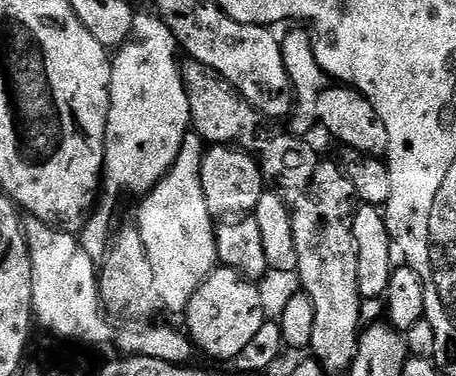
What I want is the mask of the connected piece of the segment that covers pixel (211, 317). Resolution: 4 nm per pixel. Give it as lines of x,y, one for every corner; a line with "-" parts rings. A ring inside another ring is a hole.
224,268
214,269
203,280
203,284
191,296
189,306
183,311
183,318
189,327
187,333
196,349
209,358
236,360
239,352
255,340
259,328
267,321
265,302
250,279
239,272

